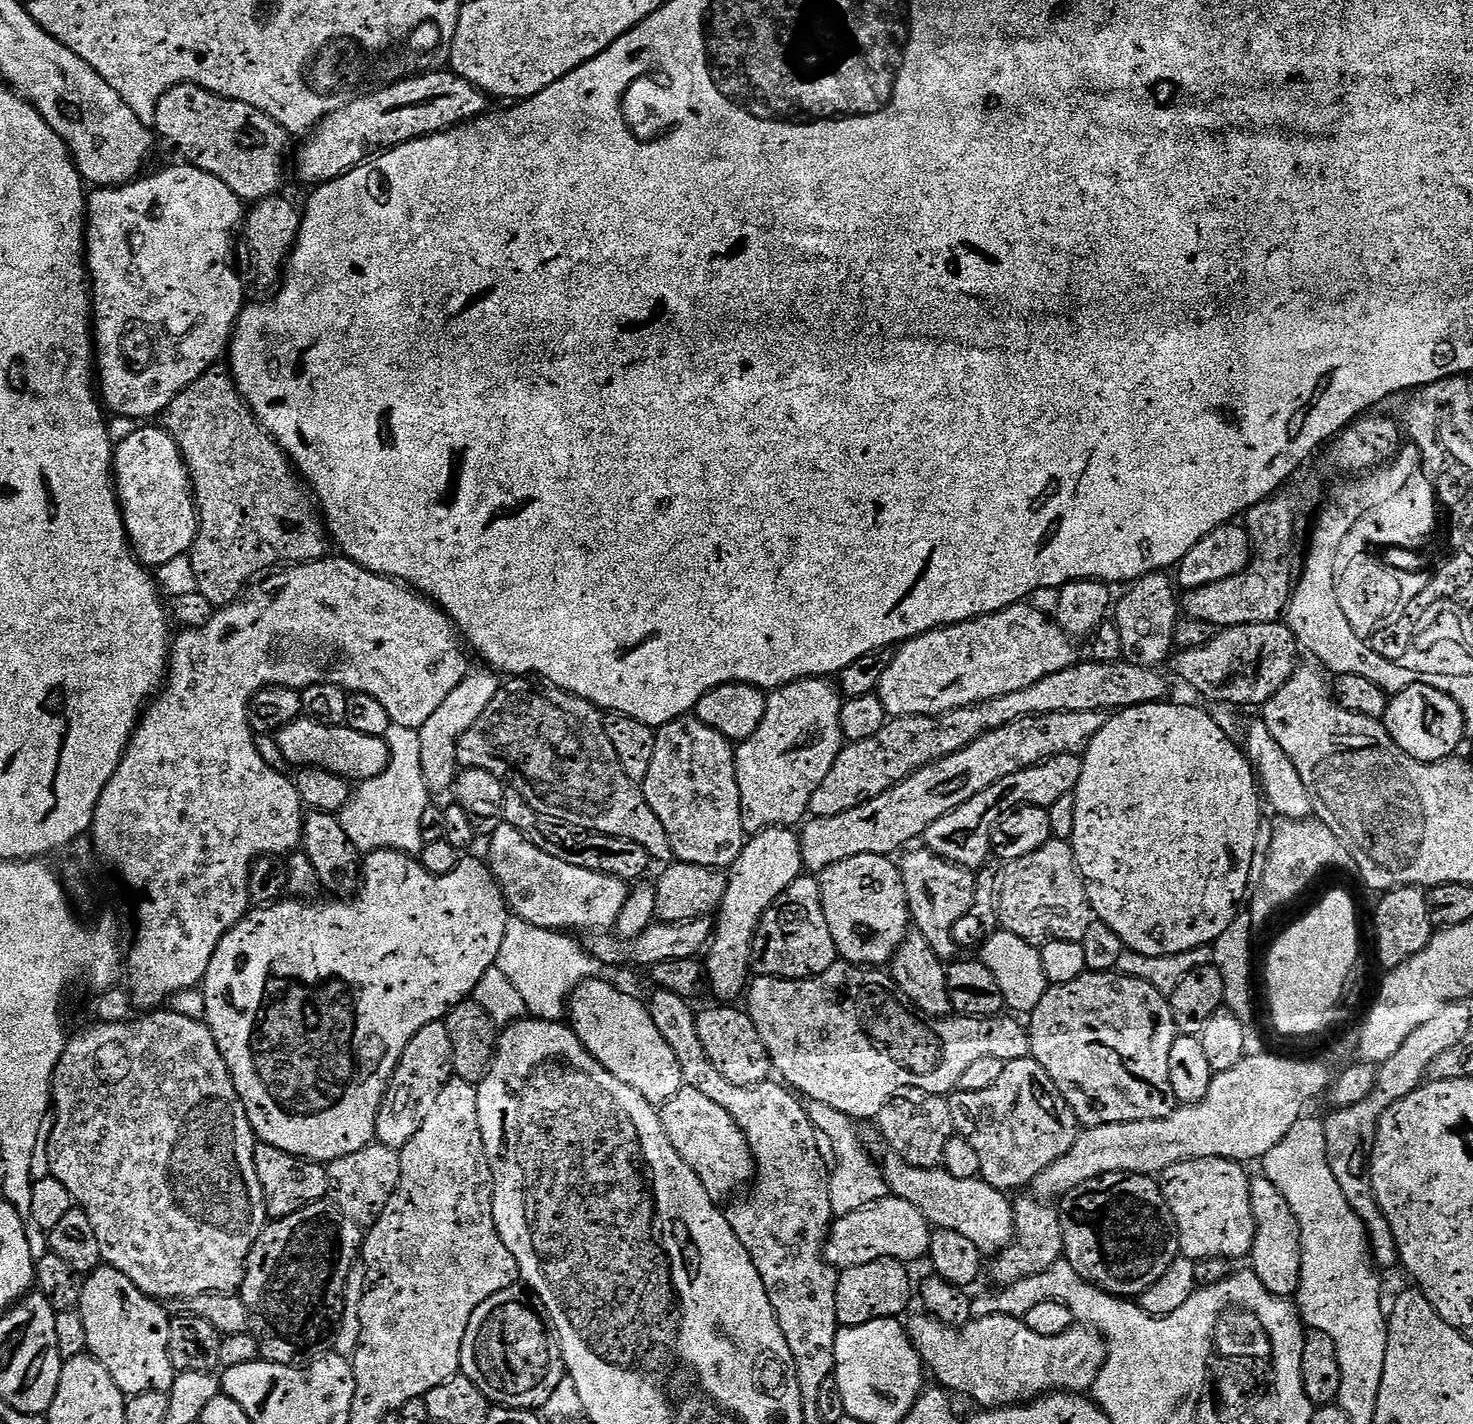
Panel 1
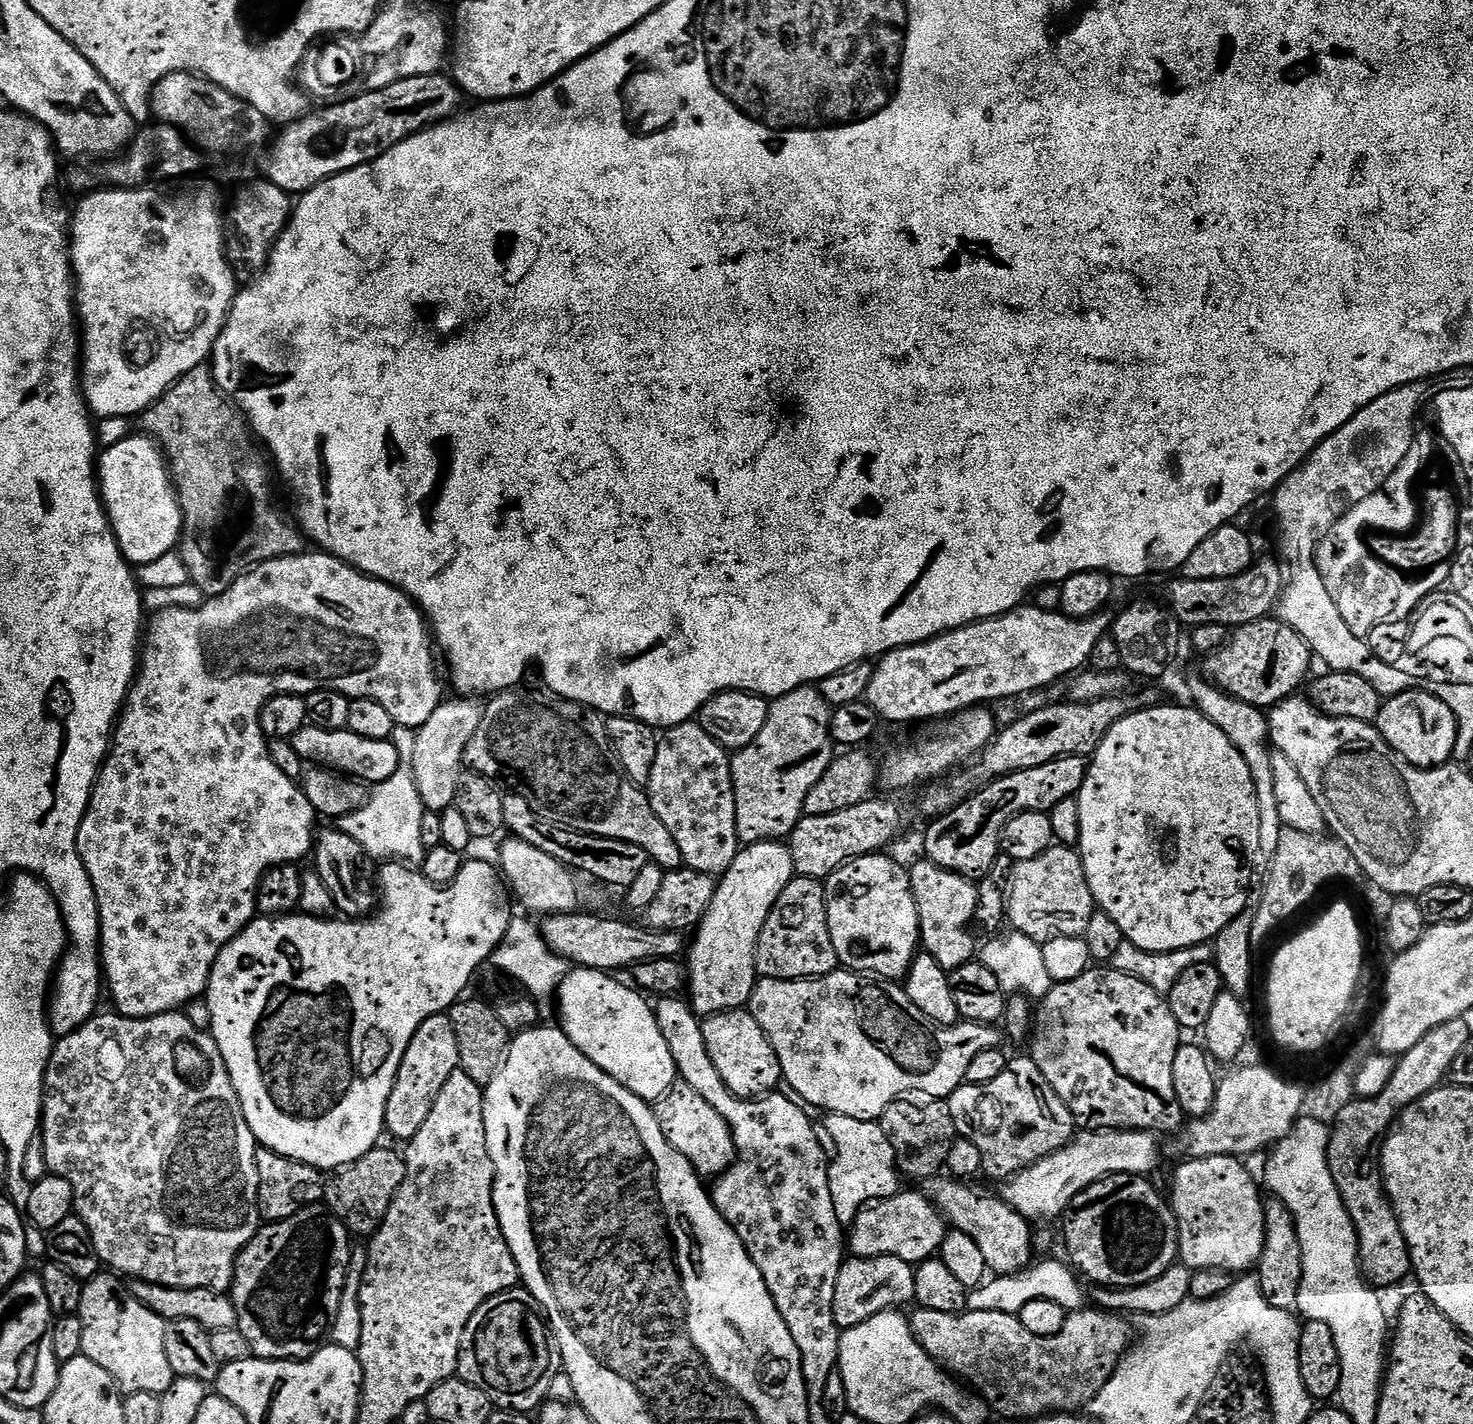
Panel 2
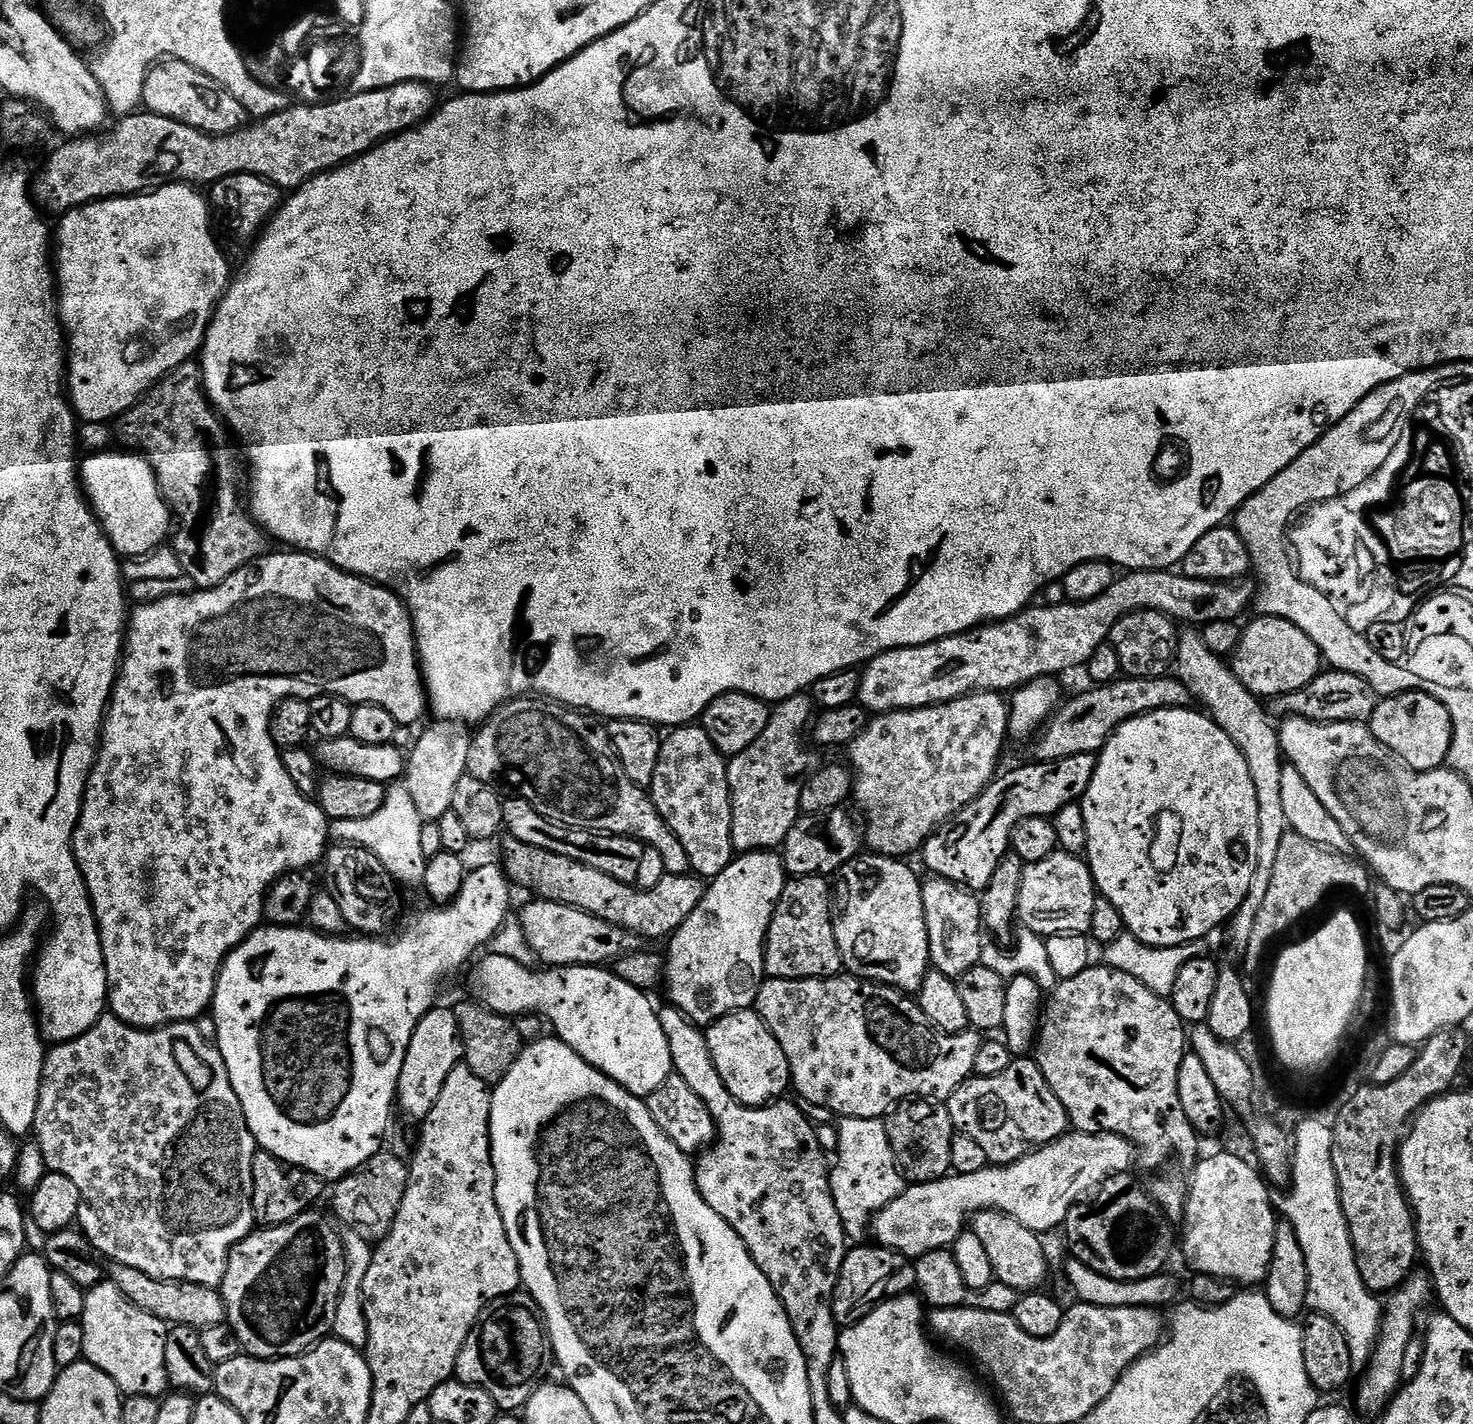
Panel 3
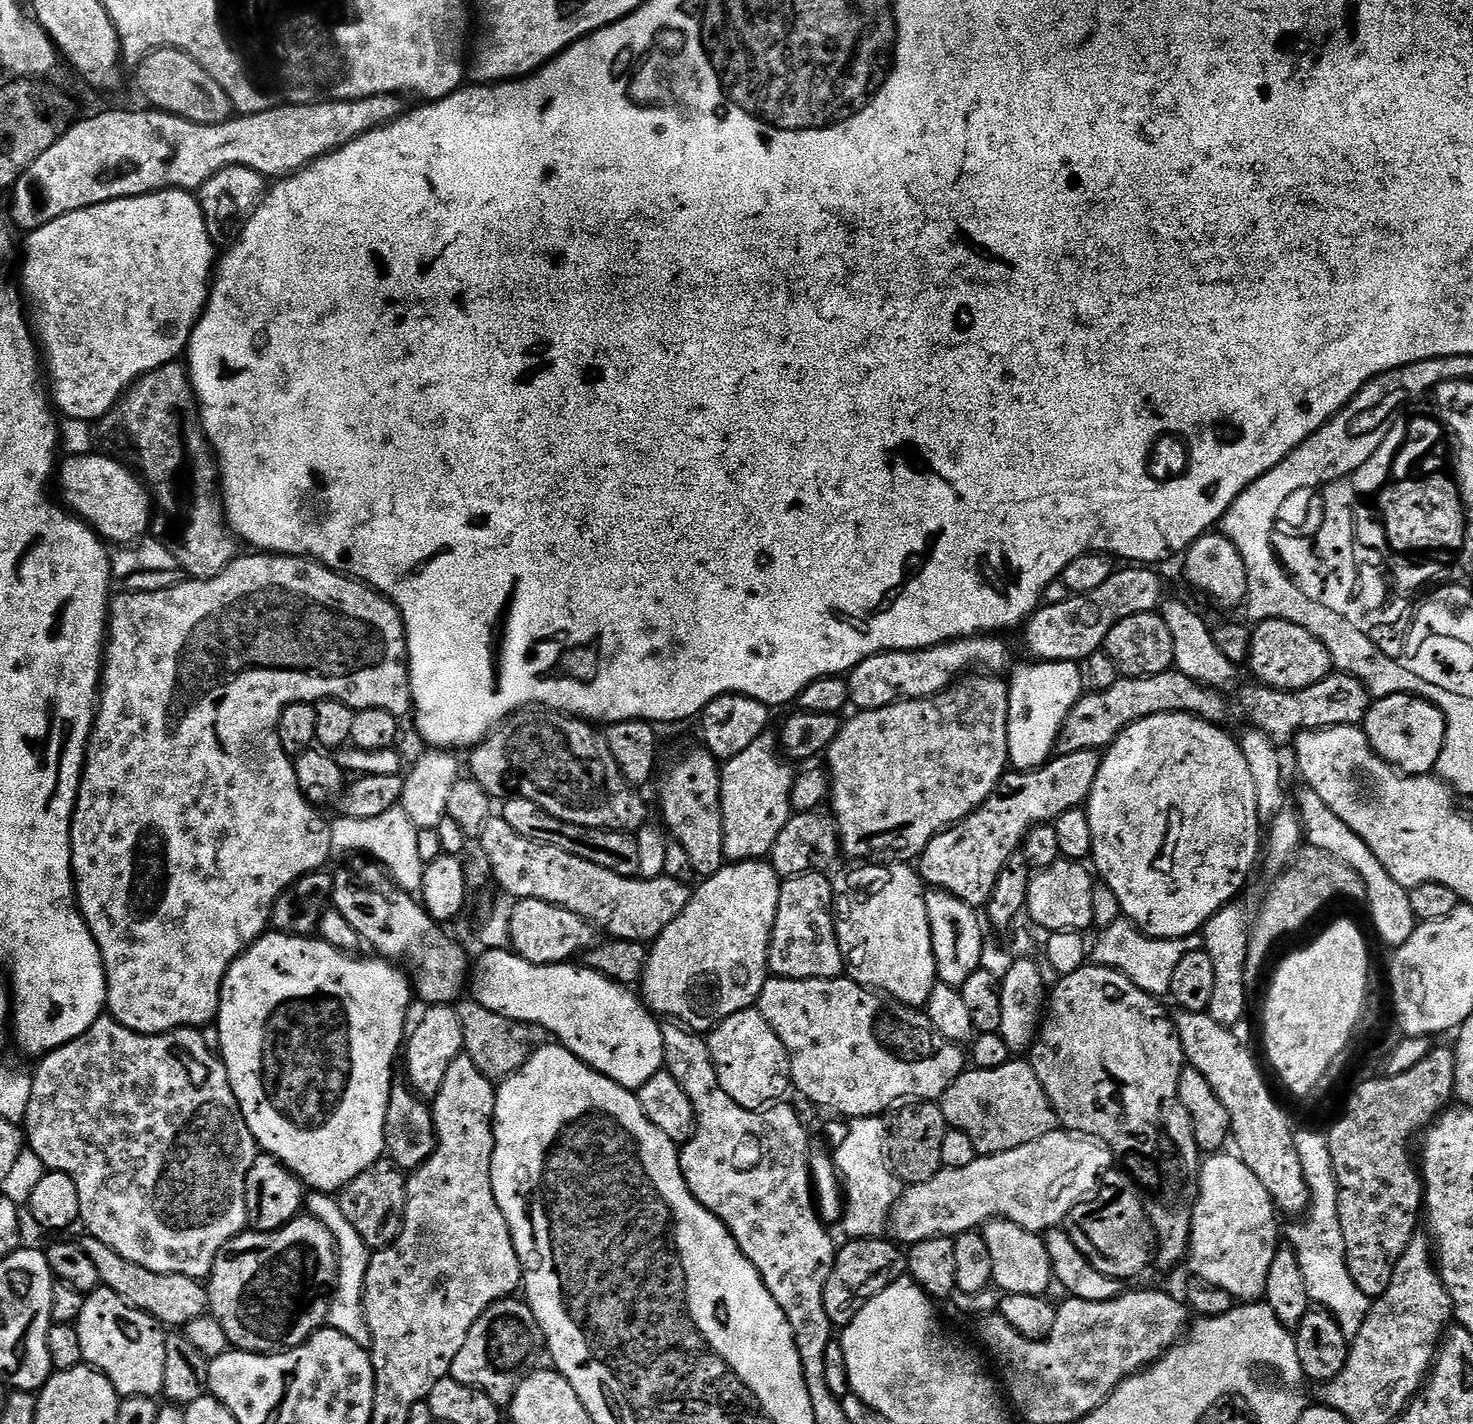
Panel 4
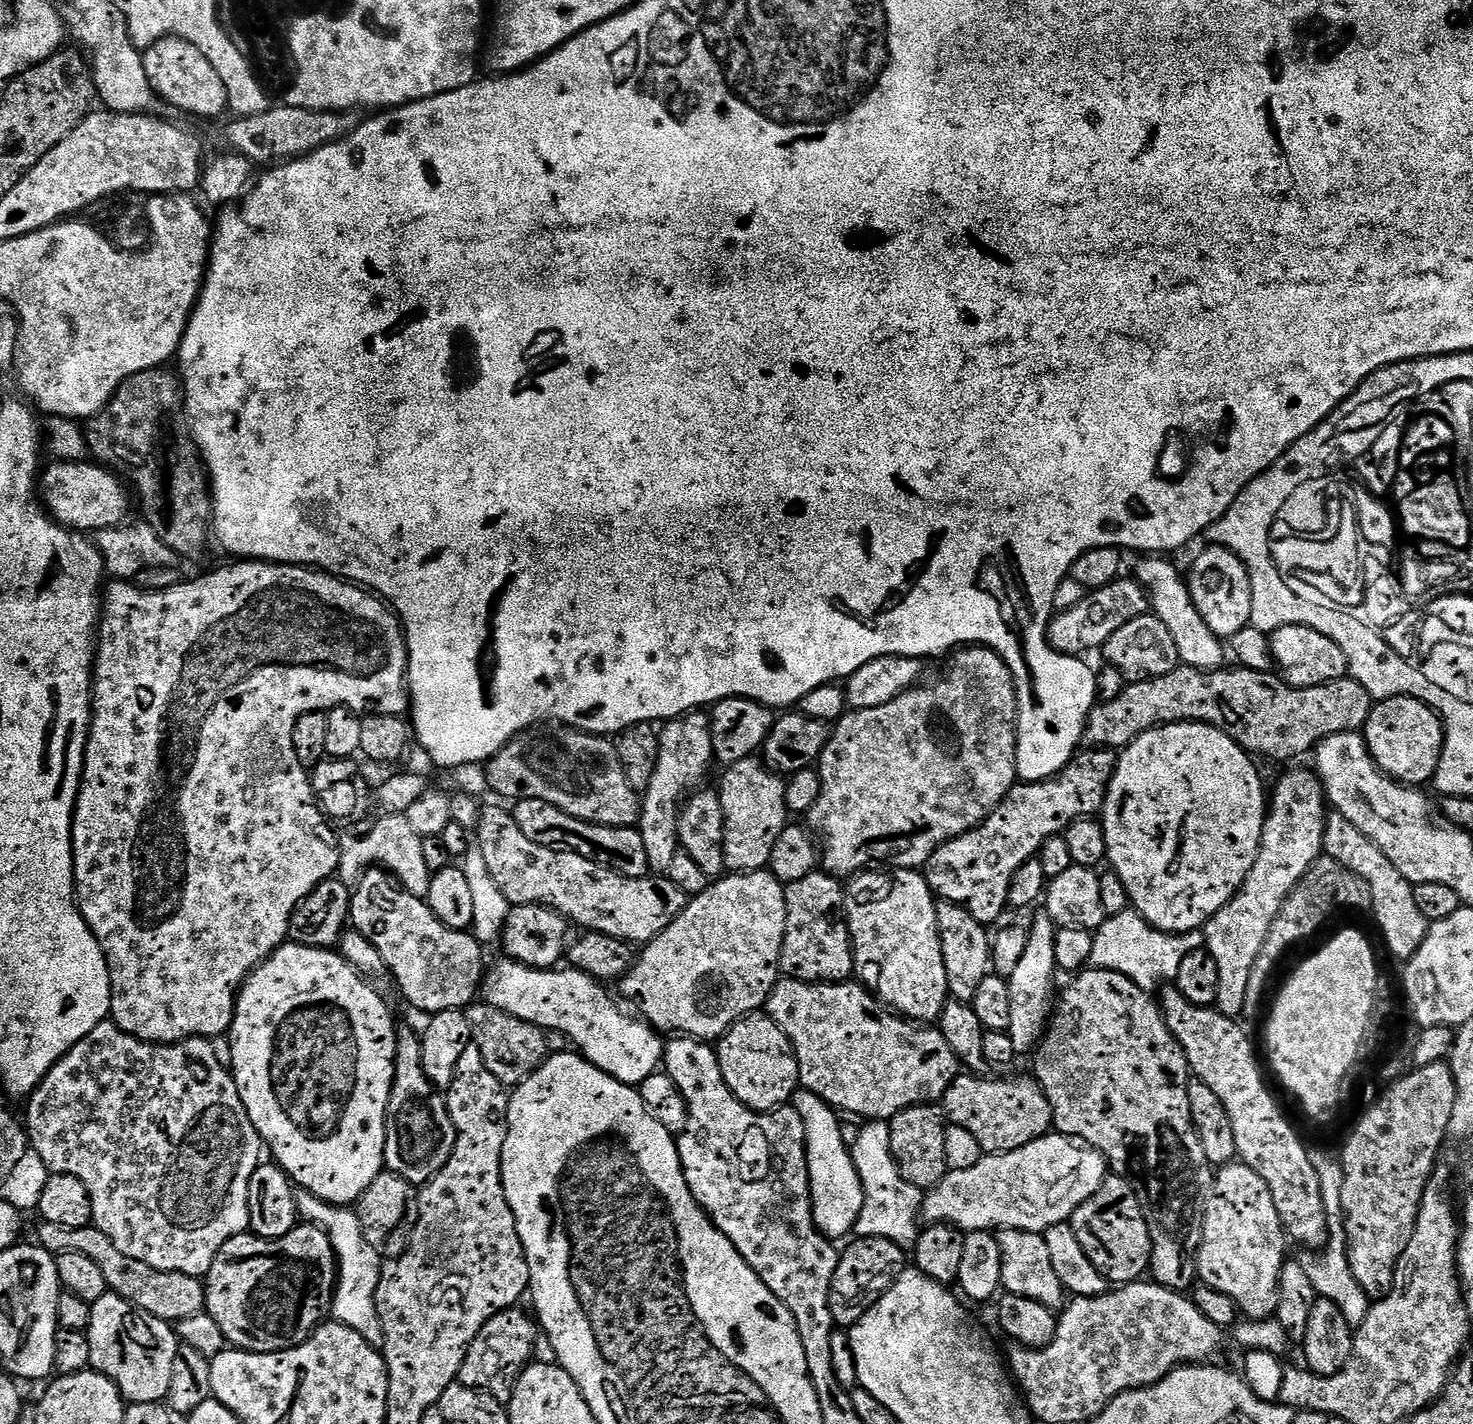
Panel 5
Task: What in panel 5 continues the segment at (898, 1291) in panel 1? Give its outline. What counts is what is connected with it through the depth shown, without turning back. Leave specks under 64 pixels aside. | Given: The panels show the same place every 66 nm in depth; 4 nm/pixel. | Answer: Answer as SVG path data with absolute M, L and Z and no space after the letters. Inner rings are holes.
M861 1239L835 1261L836 1269L828 1291L828 1309L833 1321L840 1326L856 1323L862 1309L877 1294L884 1293L902 1271L905 1249L888 1240Z

